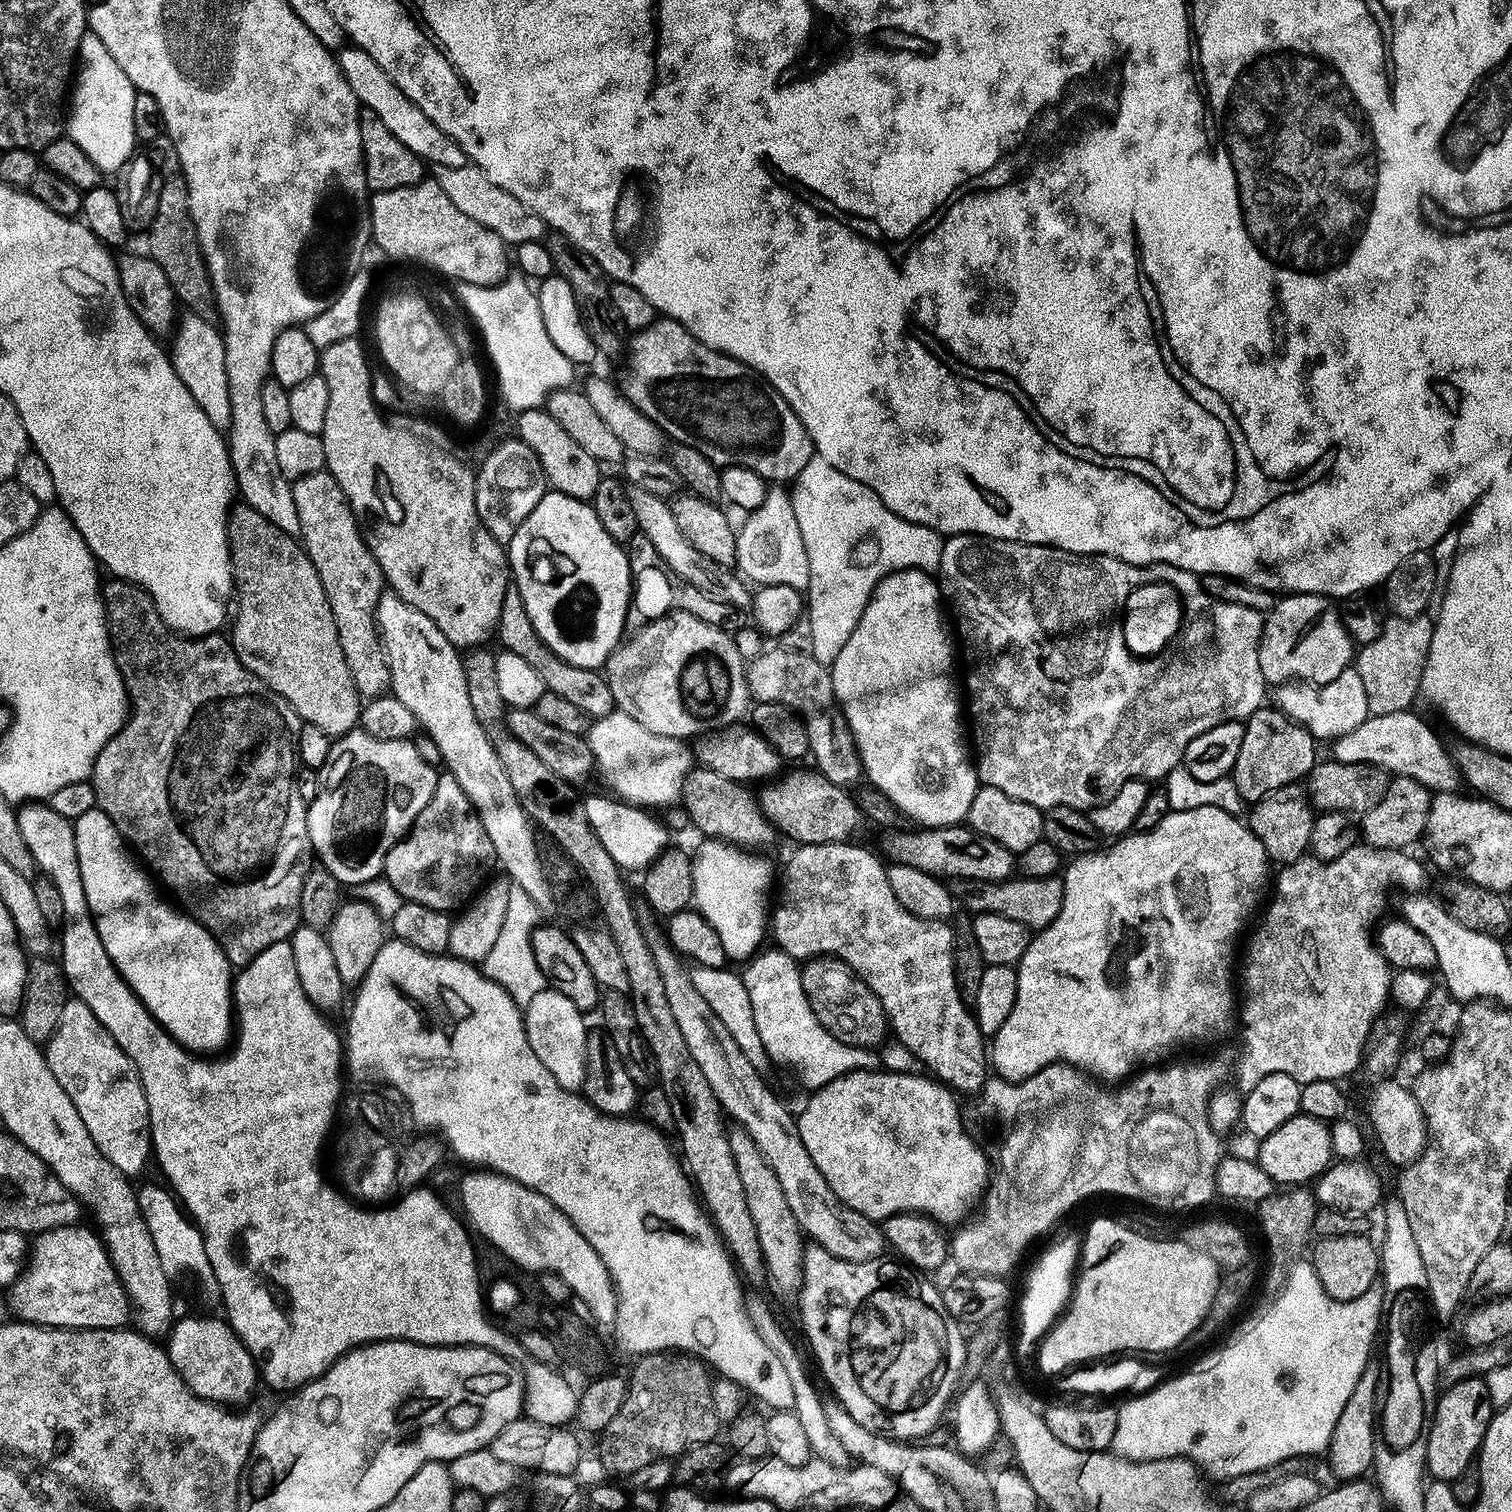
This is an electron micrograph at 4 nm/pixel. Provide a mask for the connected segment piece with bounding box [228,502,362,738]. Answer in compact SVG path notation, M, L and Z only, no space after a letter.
M240 502L235 505L234 511L228 517L228 549L232 551L234 619L238 622L238 628L230 628L230 636L238 636L238 644L240 644L240 646L242 646L242 642L244 642L246 648L250 648L252 652L264 654L266 658L270 658L270 660L276 664L278 672L266 670L268 684L291 711L293 708L293 710L301 716L301 721L303 721L304 724L318 726L318 730L322 730L325 734L333 738L347 735L348 732L355 729L357 725L360 724L362 697L359 690L354 686L354 678L350 674L350 666L346 666L346 654L342 654L342 642L338 634L338 626L334 622L332 607L328 601L326 590L322 586L322 578L318 574L314 562L308 557L307 552L305 552L303 543L295 536L287 536L278 526L274 526L274 522L262 518L262 514L258 514L258 510L254 510L250 505Z

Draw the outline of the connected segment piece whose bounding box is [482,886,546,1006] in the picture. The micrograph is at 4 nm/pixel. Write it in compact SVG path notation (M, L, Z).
M513 886L510 890L510 902L506 906L506 918L502 922L502 930L498 934L498 942L494 942L494 950L482 961L482 971L495 984L500 984L517 1004L527 1006L546 987L544 971L532 953L532 932L537 927L536 912L538 905L529 896L526 889Z

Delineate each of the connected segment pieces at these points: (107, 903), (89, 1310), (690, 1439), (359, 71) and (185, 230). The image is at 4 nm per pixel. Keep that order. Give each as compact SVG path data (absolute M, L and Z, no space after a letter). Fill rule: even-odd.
M97 806L86 810L82 818L74 821L74 827L82 886L86 890L88 908L96 915L96 929L100 931L106 954L152 1017L173 1040L197 1053L212 1054L208 1052L222 1047L228 1035L234 1032L234 992L230 987L230 976L228 980L230 960L221 941L199 919L191 920L156 900L151 882L132 865L124 837L102 809ZM132 904L140 904L136 912L132 912Z
M57 1227L48 1230L47 1232L39 1233L35 1237L36 1240L30 1244L30 1263L16 1277L16 1281L11 1285L10 1293L12 1292L12 1304L10 1303L11 1311L17 1312L21 1321L29 1324L38 1324L45 1328L122 1328L129 1323L130 1320L130 1301L128 1299L128 1291L124 1288L124 1283L120 1281L120 1275L116 1272L116 1267L112 1265L112 1259L108 1257L108 1250L104 1246L103 1239L91 1227Z
M644 1354L628 1380L628 1394L622 1410L614 1414L610 1426L602 1433L604 1441L600 1444L600 1464L612 1476L628 1477L642 1466L648 1466L659 1460L672 1460L683 1457L697 1444L710 1444L717 1439L716 1431L722 1425L714 1414L714 1398L712 1397L712 1380L708 1376L709 1369L703 1360L689 1354L685 1360L675 1360L671 1354Z
M345 46L339 49L338 59L340 69L350 82L356 99L363 107L374 110L374 114L378 114L378 118L382 118L386 128L415 156L432 166L441 164L451 168L463 168L469 163L468 155L460 149L458 142L450 139L438 126L434 126L434 122L422 112L413 100L406 98L406 94L390 79L386 70L382 70L382 66L378 66L378 62L374 62L374 58L370 58L370 54L366 54L355 46Z
M183 175L170 176L164 180L162 190L158 194L158 214L154 214L154 222L147 229L147 255L152 257L162 270L166 270L166 278L170 278L170 286L174 286L177 301L184 304L189 313L204 320L215 321L218 316L216 294L212 290L212 279L208 273L208 263L204 261L204 251L200 249L200 239L196 233L196 224L192 221L190 210L190 194L188 183Z

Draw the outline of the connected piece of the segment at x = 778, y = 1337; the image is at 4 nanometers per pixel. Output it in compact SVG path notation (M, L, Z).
M751 1305L749 1307L749 1316L755 1328L759 1332L767 1346L768 1350L773 1351L774 1356L782 1362L786 1374L789 1375L790 1386L794 1388L795 1402L792 1411L802 1424L804 1437L807 1440L809 1453L817 1460L829 1462L835 1468L845 1468L851 1461L851 1456L843 1446L842 1442L835 1437L833 1430L830 1428L829 1419L826 1418L826 1406L821 1402L820 1396L808 1376L806 1364L802 1358L799 1348L794 1344L791 1336L784 1330L778 1322L775 1314L768 1308L758 1308Z

